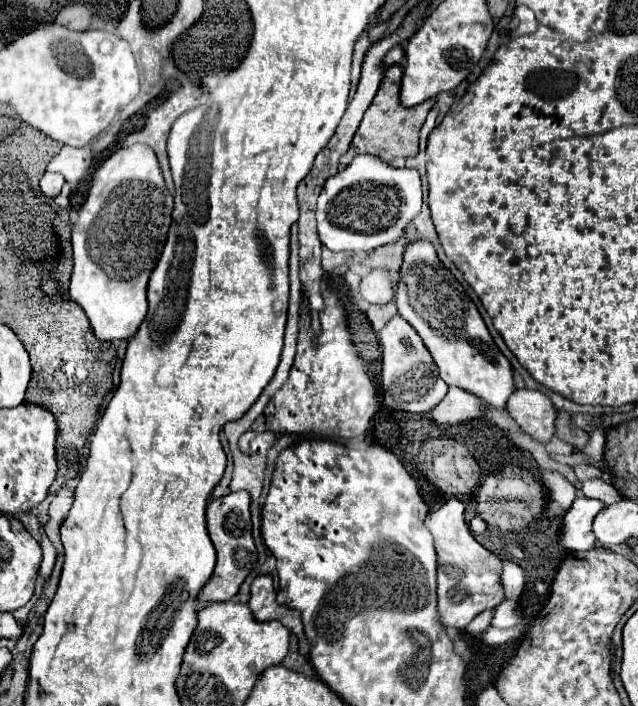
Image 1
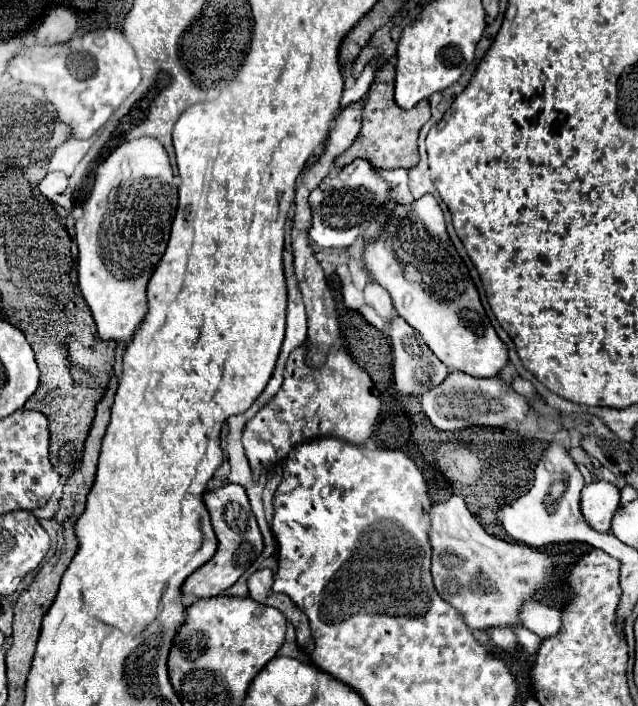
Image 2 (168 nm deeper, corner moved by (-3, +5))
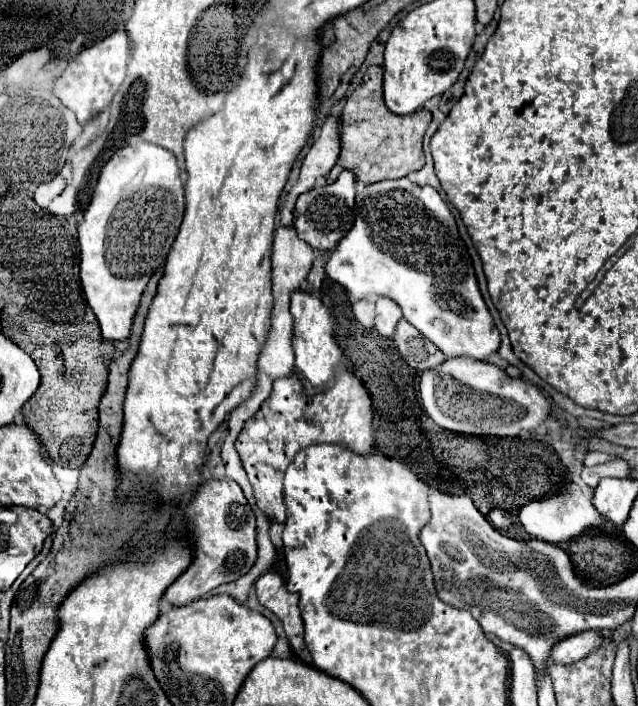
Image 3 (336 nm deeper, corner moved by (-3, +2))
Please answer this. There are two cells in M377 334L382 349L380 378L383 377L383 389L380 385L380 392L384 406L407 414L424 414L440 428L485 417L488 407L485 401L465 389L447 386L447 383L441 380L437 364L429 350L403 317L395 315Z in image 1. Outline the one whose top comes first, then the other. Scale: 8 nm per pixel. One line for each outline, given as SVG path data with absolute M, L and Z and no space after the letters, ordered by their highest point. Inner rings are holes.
M399 314L392 317L377 334L382 349L380 378L383 377L383 389L380 385L380 392L383 405L407 414L428 414L448 391L447 383L441 380L429 350L415 329Z
M448 386L447 394L425 415L438 427L460 425L485 417L488 405L480 397L454 386Z

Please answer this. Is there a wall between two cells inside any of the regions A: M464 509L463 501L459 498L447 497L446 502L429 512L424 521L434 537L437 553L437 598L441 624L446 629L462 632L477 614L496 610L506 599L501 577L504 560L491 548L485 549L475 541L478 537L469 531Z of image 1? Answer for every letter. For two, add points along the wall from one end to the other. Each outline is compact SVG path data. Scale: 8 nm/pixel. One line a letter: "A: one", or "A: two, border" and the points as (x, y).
A: one

